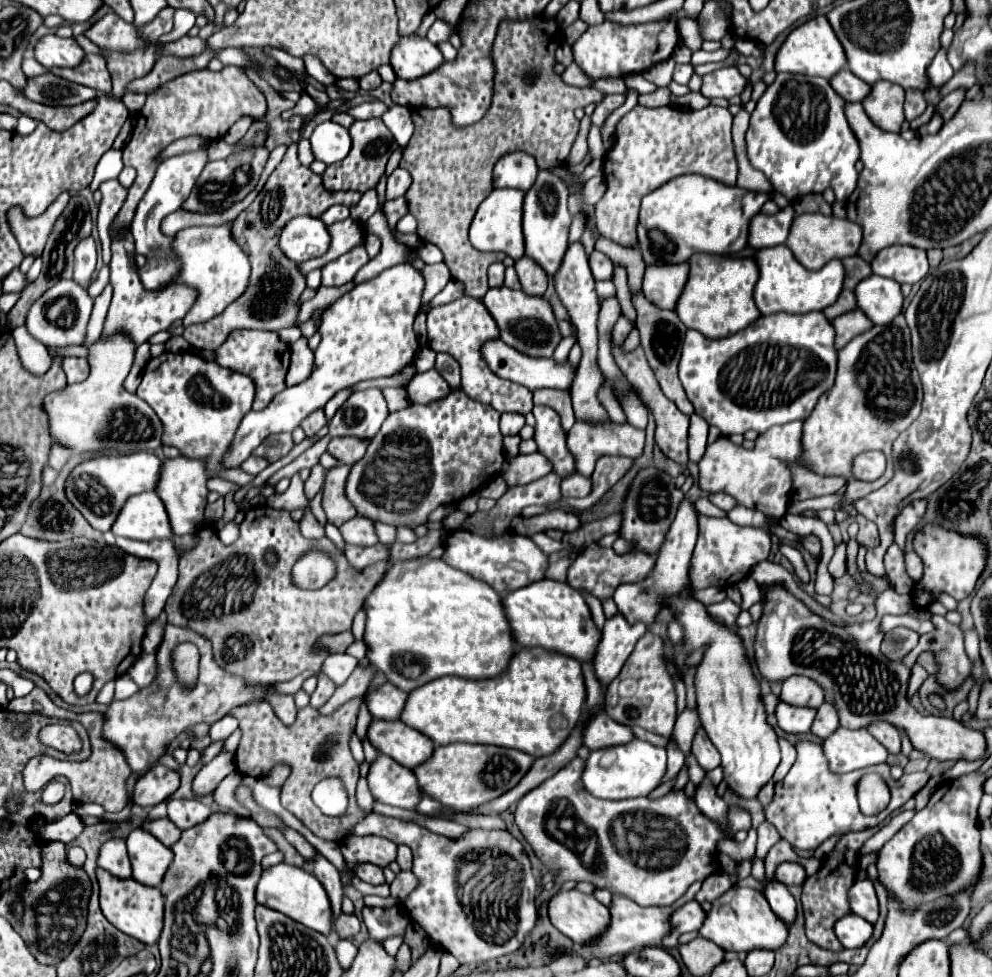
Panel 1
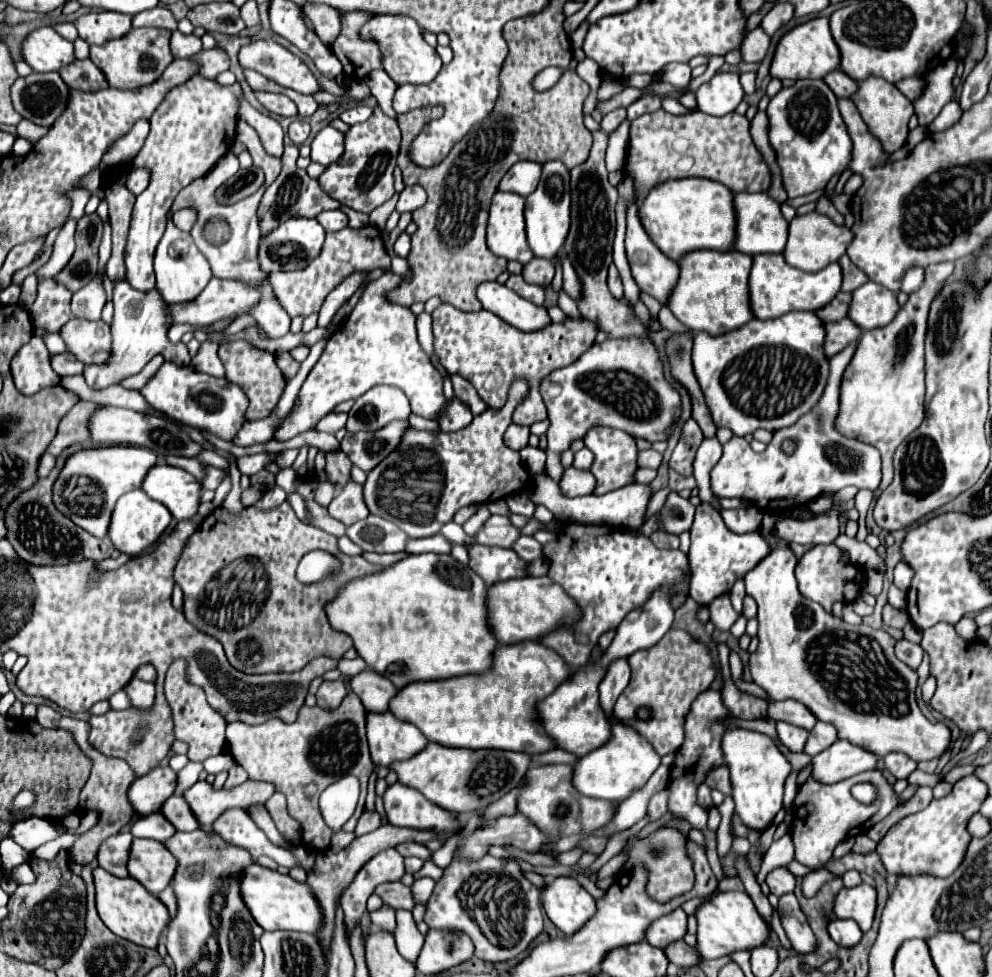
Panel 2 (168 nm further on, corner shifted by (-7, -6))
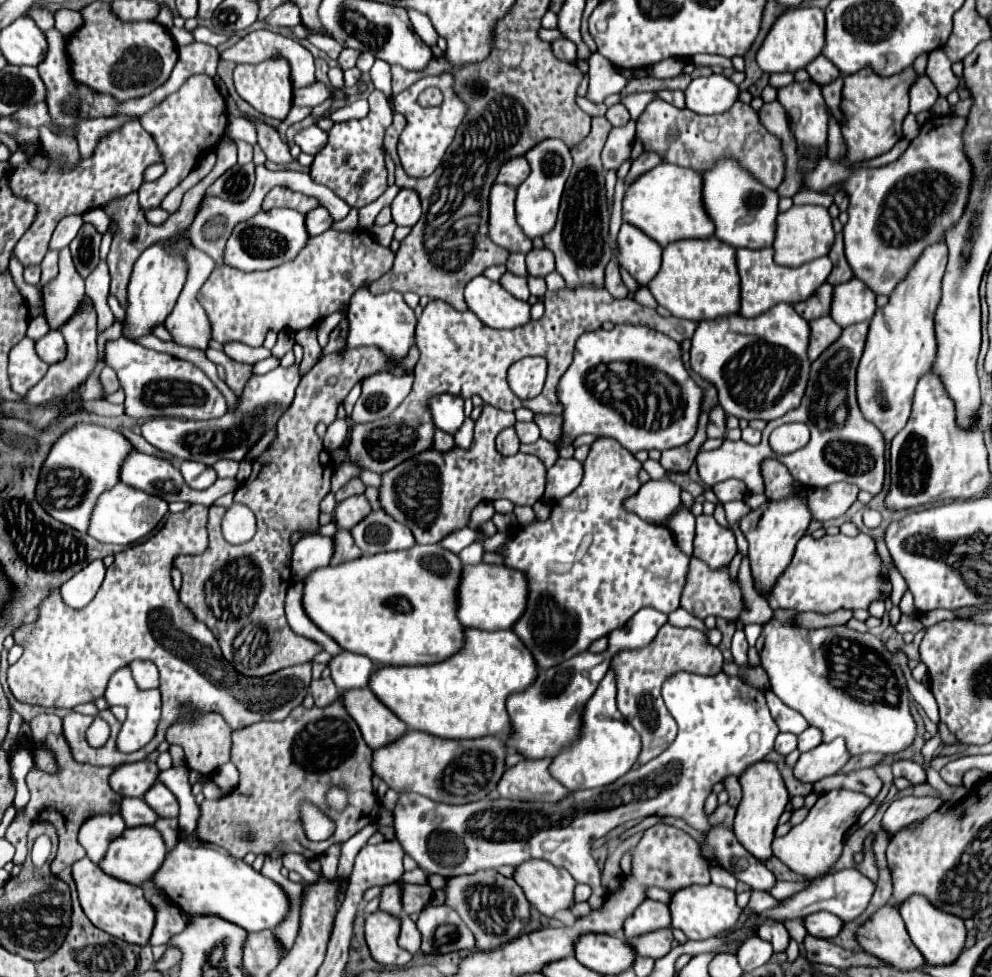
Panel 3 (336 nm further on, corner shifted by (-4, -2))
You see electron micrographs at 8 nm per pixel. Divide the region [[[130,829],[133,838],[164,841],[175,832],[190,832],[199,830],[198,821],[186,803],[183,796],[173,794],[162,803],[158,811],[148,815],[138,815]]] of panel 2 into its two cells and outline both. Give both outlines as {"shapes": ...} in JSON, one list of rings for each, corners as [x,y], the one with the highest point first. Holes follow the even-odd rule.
{"shapes":[[[[173,794],[168,797],[162,803],[160,807],[160,813],[166,817],[166,820],[172,823],[175,827],[176,832],[190,832],[199,830],[198,821],[194,818],[194,814],[186,803],[183,796],[178,796],[178,794]]],[[[160,810],[148,815],[138,815],[131,828],[129,832],[133,834],[133,838],[153,839],[162,843],[176,832],[175,827]]]]}

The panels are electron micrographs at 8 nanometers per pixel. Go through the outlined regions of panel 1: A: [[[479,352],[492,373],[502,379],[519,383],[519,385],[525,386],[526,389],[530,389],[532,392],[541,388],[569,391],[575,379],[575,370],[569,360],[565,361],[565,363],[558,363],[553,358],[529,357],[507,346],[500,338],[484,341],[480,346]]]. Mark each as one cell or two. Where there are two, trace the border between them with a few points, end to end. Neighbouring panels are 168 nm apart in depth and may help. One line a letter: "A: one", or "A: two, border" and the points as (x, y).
A: one

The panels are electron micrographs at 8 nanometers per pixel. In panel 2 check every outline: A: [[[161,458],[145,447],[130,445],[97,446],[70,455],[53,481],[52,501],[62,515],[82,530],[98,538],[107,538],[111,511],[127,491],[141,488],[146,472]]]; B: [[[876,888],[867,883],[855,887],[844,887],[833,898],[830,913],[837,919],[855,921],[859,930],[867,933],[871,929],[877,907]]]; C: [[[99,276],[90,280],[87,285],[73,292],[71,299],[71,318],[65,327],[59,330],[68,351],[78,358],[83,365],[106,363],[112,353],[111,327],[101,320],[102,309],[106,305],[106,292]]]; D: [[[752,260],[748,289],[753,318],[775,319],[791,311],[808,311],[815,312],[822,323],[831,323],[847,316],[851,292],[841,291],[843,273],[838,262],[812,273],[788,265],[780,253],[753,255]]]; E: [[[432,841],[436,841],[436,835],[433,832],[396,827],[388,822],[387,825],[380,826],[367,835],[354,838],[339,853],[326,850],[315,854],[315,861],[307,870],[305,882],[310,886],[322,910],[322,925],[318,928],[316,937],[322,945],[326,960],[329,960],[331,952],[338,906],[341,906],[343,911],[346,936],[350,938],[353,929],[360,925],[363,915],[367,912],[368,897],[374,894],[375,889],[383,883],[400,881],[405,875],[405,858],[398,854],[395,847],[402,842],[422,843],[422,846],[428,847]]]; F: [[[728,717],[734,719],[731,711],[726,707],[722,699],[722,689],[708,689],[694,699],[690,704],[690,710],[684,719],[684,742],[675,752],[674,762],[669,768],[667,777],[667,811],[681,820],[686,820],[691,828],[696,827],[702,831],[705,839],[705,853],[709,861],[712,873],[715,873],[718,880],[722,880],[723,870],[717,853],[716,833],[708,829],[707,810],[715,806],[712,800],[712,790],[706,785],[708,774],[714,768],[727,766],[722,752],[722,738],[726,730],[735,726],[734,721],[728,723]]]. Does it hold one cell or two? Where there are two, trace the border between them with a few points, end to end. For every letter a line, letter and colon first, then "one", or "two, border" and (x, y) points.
A: one
B: one
C: two, border (71, 317), (86, 318), (90, 321), (100, 320)
D: two, border (840, 290), (828, 302), (816, 312)
E: two, border (394, 848), (390, 847), (381, 850), (357, 871), (340, 896), (341, 905)
F: two, border (704, 783), (702, 782), (697, 787), (695, 796), (697, 802), (707, 809)

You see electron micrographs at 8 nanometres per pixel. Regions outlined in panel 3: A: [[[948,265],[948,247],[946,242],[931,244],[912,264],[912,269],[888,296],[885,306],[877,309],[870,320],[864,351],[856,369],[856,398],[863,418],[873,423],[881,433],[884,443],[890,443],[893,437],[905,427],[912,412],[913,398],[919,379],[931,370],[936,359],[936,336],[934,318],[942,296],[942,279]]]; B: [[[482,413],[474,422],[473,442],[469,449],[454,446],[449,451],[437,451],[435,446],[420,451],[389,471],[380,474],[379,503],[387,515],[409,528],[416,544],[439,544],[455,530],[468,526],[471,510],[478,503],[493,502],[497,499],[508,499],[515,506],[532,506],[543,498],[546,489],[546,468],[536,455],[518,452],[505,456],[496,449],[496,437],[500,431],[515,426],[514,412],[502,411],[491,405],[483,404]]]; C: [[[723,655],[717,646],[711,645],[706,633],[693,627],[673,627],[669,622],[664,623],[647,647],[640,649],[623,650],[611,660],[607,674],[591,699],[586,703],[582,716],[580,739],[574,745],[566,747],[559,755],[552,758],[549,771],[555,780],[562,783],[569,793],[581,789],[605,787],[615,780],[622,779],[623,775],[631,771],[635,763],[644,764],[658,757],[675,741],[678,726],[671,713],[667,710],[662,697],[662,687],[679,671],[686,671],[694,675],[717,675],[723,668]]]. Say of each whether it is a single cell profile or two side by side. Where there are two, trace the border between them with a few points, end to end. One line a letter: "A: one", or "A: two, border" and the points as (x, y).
A: one
B: one
C: two, border (610, 668), (615, 673), (616, 708), (641, 741), (638, 760)

